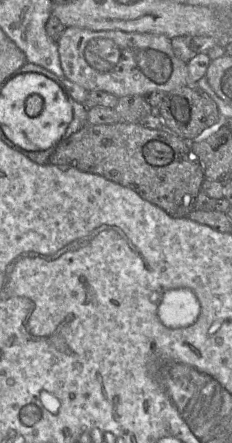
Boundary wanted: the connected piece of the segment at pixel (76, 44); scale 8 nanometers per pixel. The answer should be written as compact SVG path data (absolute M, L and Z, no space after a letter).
M71 26L65 29L59 39L58 50L65 77L87 91L106 91L120 98L130 95L146 96L154 91L167 93L188 85L187 63L174 54L171 40L165 35L119 30L91 31Z

